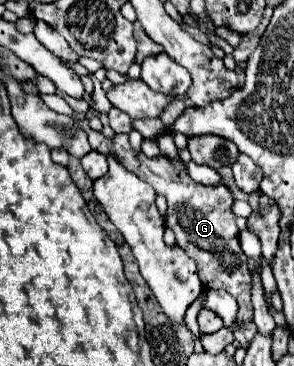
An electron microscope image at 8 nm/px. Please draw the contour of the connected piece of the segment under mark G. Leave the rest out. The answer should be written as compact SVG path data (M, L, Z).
M78 120L80 128L88 132L88 140L92 150L98 150L102 154L114 152L118 160L134 172L140 180L152 184L152 188L158 194L164 194L168 200L168 210L166 210L166 226L176 234L176 244L198 264L198 276L200 282L204 282L206 288L216 290L222 288L230 292L238 300L238 320L236 324L250 322L252 320L252 274L248 272L246 266L246 256L234 254L230 250L220 250L220 248L240 248L238 242L238 228L234 222L232 214L232 194L224 184L216 186L204 186L194 182L188 172L186 164L182 160L170 160L164 154L158 154L154 158L144 156L142 152L132 150L128 142L128 134L114 134L112 138L106 138L102 132L94 132L88 126L88 120Z

